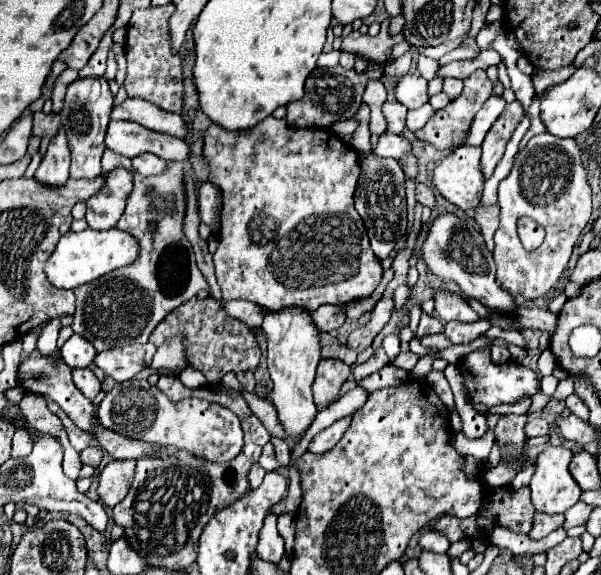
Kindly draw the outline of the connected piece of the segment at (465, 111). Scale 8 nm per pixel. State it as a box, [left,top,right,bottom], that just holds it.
[415,70,491,150]

